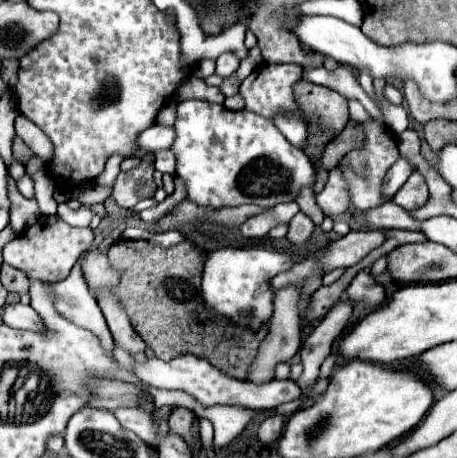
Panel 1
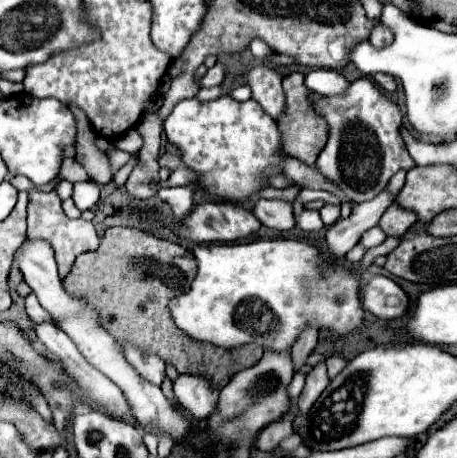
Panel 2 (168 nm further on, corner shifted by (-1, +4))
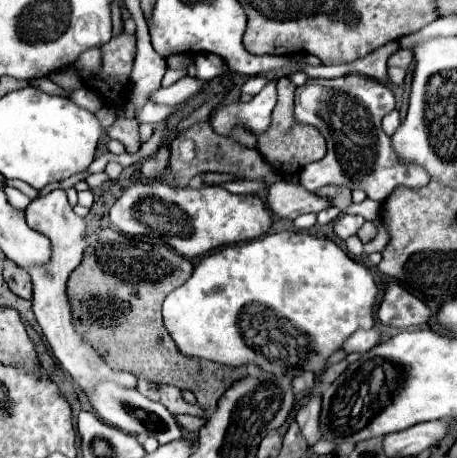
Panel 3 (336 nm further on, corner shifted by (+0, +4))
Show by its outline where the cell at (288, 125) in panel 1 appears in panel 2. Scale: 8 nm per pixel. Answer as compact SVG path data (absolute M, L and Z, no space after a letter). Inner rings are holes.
M266 65L254 67L248 73L248 85L252 89L252 99L256 99L276 121L286 111L284 109L286 97L284 97L280 81L282 81L282 75Z

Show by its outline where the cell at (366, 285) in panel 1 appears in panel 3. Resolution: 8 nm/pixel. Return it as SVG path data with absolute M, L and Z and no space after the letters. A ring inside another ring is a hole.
M397 283L387 285L385 297L377 311L377 317L383 325L391 325L399 329L423 325L431 319L431 315L433 311L427 307L425 301L417 299Z

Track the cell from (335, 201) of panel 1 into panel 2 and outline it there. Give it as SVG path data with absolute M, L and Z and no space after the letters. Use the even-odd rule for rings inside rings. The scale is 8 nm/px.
M326 203L322 209L320 209L320 215L322 215L322 221L324 225L334 225L338 219L340 219L340 207L338 205L332 205L332 203Z

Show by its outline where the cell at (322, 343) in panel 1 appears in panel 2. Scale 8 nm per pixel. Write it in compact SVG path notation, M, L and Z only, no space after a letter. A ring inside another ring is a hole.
M320 361L312 371L306 373L306 385L298 397L298 407L300 407L300 413L306 413L314 401L320 397L320 393L326 389L328 385L328 375L326 375L326 363Z

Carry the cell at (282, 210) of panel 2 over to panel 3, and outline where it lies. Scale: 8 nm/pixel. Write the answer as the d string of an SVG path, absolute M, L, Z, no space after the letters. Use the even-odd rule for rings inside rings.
M279 181L269 187L267 205L279 217L297 219L303 213L319 213L321 209L331 207L331 201L307 191L303 185Z

